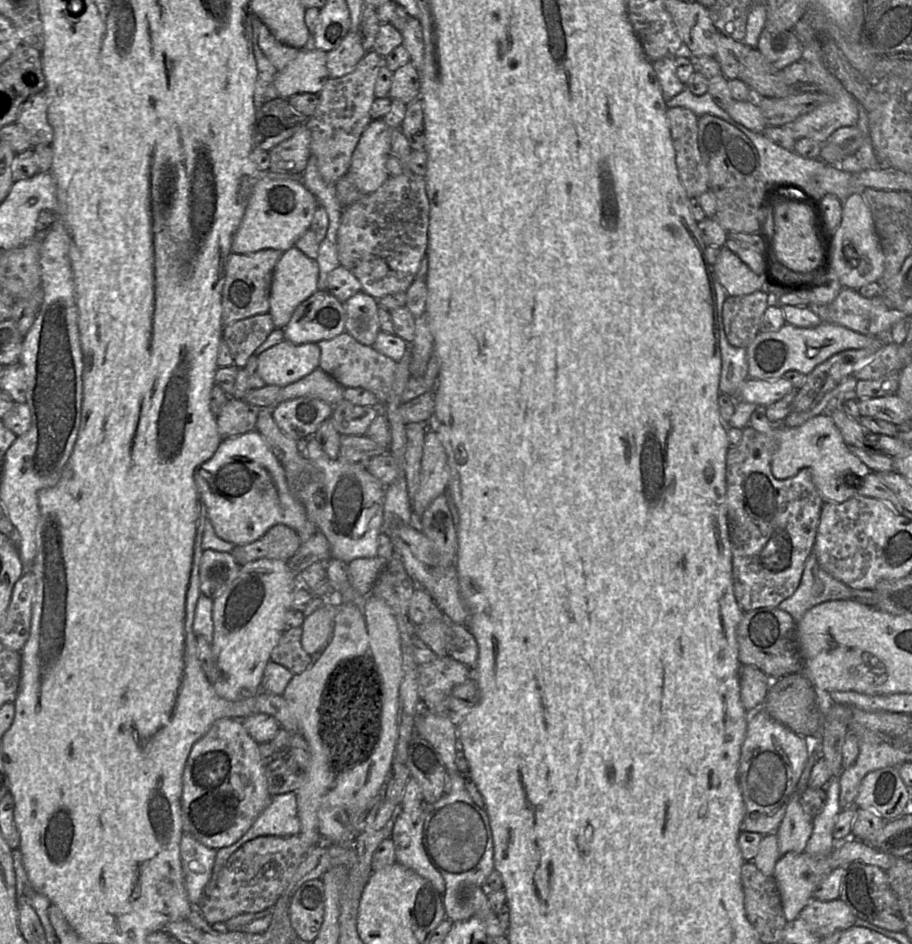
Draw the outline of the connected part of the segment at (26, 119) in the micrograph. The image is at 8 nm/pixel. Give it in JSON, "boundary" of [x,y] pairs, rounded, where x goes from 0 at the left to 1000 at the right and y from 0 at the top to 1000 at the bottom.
{"boundary":[[[48,96],[33,102],[22,113],[18,129],[31,141],[35,156],[57,150],[58,137],[52,118],[53,106]]]}

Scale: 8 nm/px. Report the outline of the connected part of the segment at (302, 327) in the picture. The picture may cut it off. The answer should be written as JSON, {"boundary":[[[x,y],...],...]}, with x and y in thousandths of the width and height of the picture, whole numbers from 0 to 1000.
{"boundary":[[[349,306],[323,327],[317,342],[310,347],[311,360],[321,364],[362,360],[378,352],[378,341],[377,321],[359,307]]]}

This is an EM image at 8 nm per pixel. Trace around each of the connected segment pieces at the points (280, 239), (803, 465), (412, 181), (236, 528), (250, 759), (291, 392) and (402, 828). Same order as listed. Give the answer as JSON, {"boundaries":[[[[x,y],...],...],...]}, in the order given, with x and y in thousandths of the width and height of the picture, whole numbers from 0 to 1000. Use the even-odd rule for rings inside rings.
{"boundaries":[[[[285,190],[275,203],[271,219],[253,257],[253,267],[277,269],[287,264],[313,267],[340,242],[350,217],[329,190]]],[[[831,430],[822,442],[821,450],[851,467],[851,478],[845,489],[848,504],[859,508],[873,503],[879,497],[887,497],[890,510],[904,532],[924,533],[939,525],[944,506],[954,500],[950,493],[931,478],[910,440],[898,439],[877,451],[863,452],[859,448],[844,447],[839,440],[839,431]],[[933,503],[940,504],[940,508],[929,512],[929,506]]],[[[443,179],[439,185],[427,186],[411,203],[396,208],[377,220],[368,250],[371,275],[374,282],[395,298],[400,310],[416,318],[425,311],[445,309],[448,306],[467,269],[470,222],[465,188],[448,182],[447,179]]],[[[282,457],[245,464],[235,482],[215,495],[213,507],[238,568],[258,578],[285,571],[305,555],[327,565],[338,554],[334,537],[317,519],[309,492]]],[[[257,761],[237,764],[228,775],[211,791],[200,823],[198,857],[201,880],[238,903],[259,893],[297,851],[294,838],[292,810],[284,788],[272,778],[265,765]]],[[[349,389],[326,405],[308,411],[302,429],[327,421],[345,422],[368,430],[377,423],[377,411]]],[[[464,854],[455,857],[440,857],[434,865],[429,886],[434,913],[469,932],[487,953],[488,933],[474,915],[464,894],[465,870]]]]}

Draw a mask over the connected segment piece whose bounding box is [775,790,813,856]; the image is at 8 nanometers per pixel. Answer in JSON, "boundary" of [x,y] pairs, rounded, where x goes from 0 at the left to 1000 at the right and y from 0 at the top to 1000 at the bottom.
{"boundary":[[[872,837],[865,847],[861,864],[850,881],[856,907],[865,903],[882,903],[890,878],[891,868],[882,859]]]}

